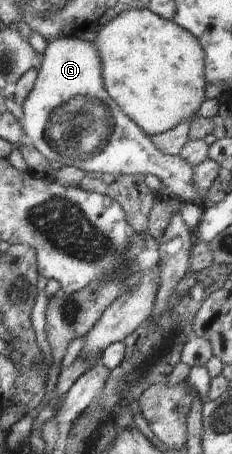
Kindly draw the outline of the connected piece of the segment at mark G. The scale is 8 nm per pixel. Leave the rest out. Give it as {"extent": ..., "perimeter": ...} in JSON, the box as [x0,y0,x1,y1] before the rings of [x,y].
{"extent":[20,36,207,206],"perimeter":[[[61,36],[56,37],[54,40],[48,41],[47,46],[43,52],[42,65],[37,72],[37,79],[35,80],[32,90],[28,93],[28,96],[20,102],[22,110],[24,111],[24,119],[22,122],[23,131],[27,138],[27,142],[32,143],[36,150],[47,158],[50,162],[60,162],[63,165],[72,165],[77,169],[82,169],[87,174],[108,173],[111,175],[133,175],[134,173],[142,173],[143,175],[155,174],[160,178],[164,184],[164,190],[169,192],[174,199],[177,199],[180,203],[197,203],[206,206],[207,201],[205,194],[195,185],[194,180],[194,166],[192,166],[186,159],[180,156],[174,156],[160,152],[159,148],[150,140],[150,137],[133,121],[128,118],[122,112],[122,109],[118,106],[118,103],[106,92],[104,86],[104,79],[102,74],[102,63],[100,60],[99,52],[97,48],[90,41],[80,39],[78,36]]]}

